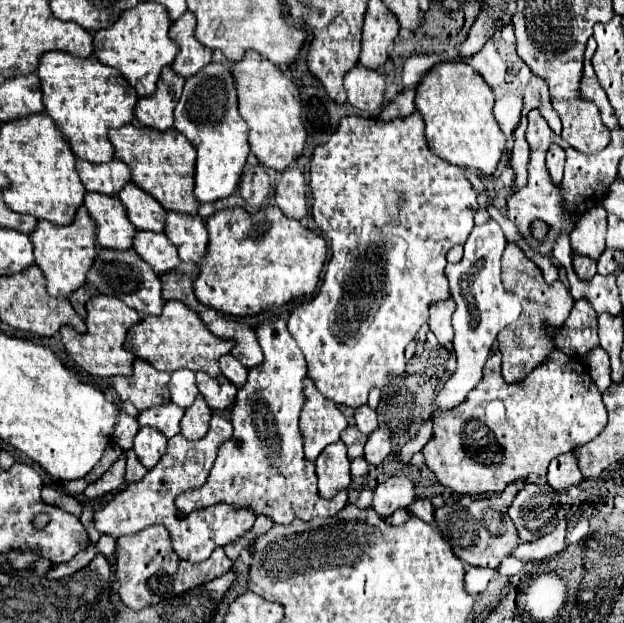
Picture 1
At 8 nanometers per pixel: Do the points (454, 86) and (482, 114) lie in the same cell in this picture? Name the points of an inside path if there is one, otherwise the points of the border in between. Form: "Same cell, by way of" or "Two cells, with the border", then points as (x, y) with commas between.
Same cell, by way of (480, 106)

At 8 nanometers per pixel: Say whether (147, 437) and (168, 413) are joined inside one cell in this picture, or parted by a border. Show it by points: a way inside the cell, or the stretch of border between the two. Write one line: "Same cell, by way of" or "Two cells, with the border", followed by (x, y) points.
Two cells, with the border (141, 428), (145, 426), (153, 427), (155, 430), (162, 432), (168, 438)

